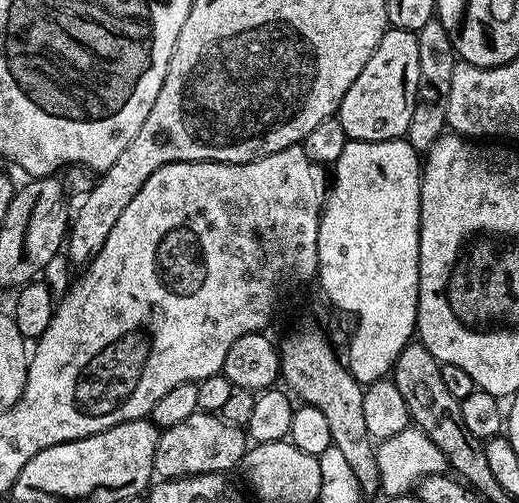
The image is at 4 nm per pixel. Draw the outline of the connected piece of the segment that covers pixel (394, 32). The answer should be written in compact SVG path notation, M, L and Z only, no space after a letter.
M388 27L381 42L377 42L377 50L373 50L369 62L365 62L365 70L357 74L353 86L349 86L345 98L341 98L337 118L348 140L381 142L406 137L409 118L413 118L417 103L415 95L421 89L423 78L421 61L417 58L418 41L414 32Z

